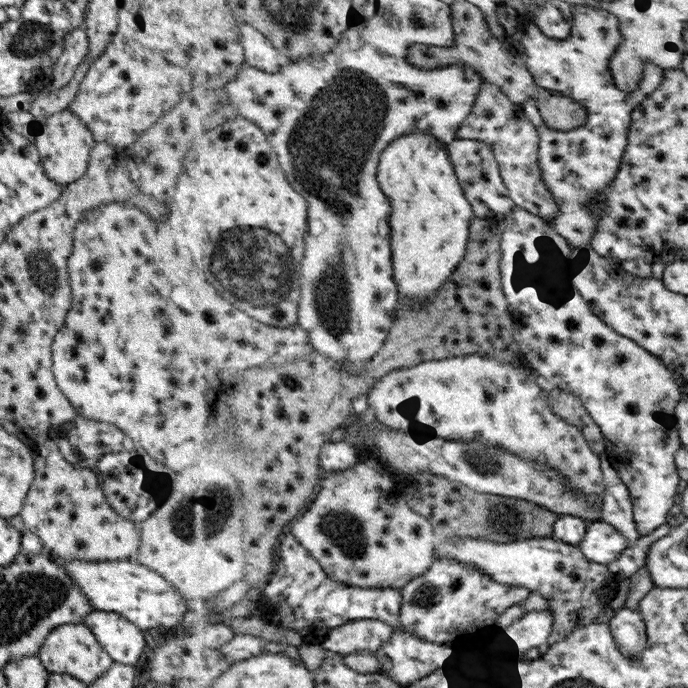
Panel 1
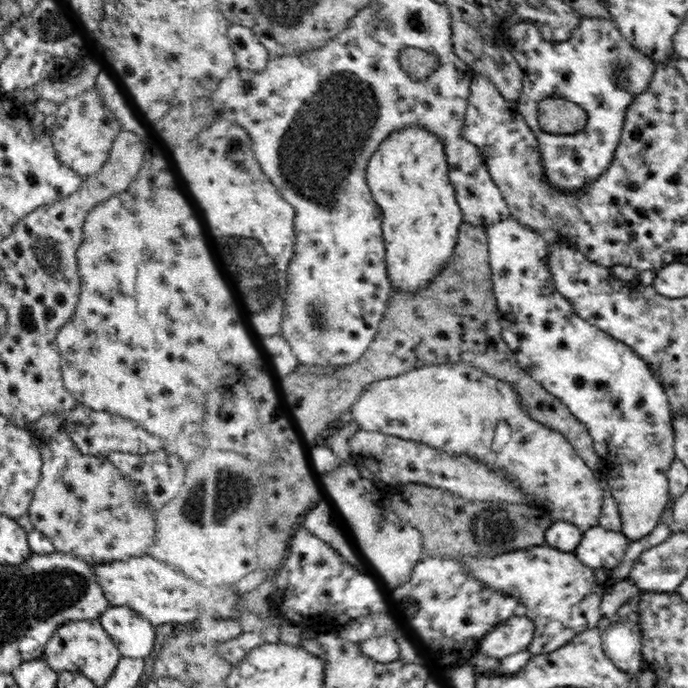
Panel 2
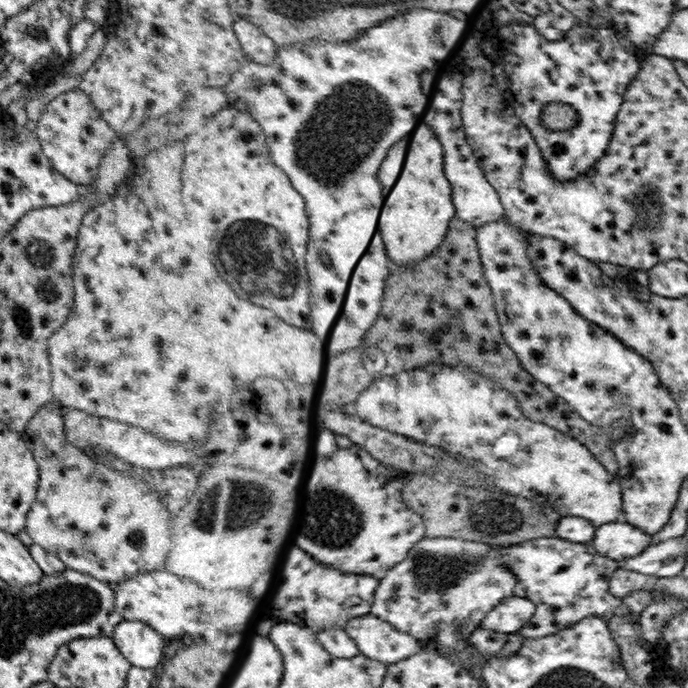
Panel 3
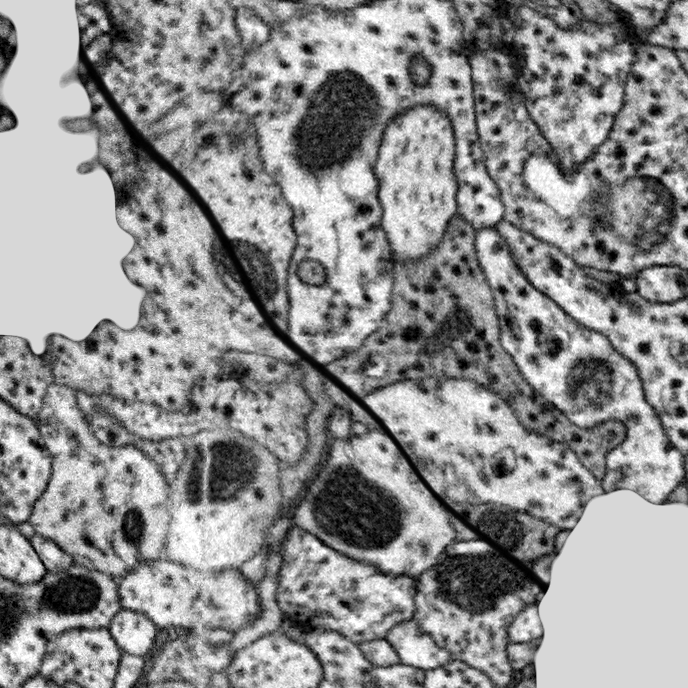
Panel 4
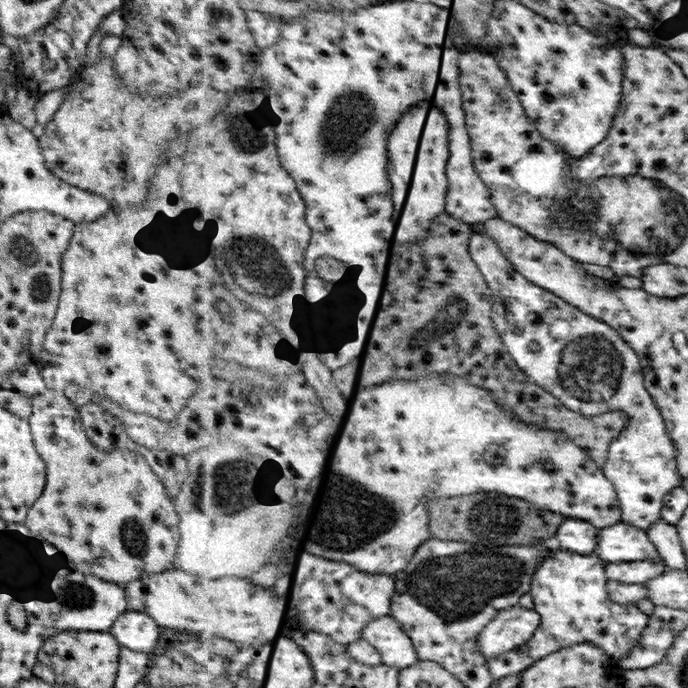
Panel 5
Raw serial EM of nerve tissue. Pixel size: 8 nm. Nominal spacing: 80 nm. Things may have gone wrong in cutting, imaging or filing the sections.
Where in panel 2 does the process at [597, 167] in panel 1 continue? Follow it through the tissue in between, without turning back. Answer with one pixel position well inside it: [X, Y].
[585, 69]

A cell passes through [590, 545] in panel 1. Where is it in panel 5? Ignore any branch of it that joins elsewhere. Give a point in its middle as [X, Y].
[622, 543]

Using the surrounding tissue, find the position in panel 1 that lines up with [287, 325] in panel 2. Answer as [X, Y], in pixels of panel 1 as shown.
[303, 315]

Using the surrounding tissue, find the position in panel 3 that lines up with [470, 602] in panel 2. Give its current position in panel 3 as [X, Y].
[470, 581]

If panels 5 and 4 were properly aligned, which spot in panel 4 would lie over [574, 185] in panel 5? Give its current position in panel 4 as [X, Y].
[572, 185]

